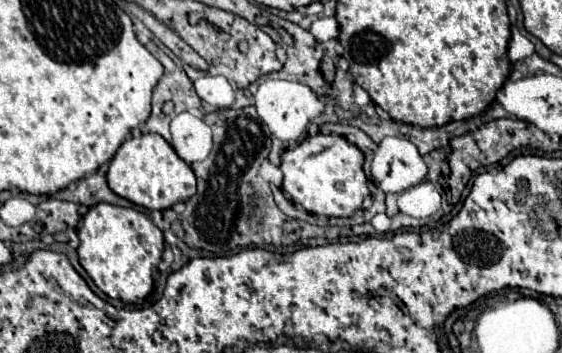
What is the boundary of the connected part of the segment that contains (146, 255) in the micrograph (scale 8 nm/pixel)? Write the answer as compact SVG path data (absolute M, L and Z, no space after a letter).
M97 203L93 205L87 215L83 215L79 223L79 263L87 271L87 275L93 279L93 283L111 299L121 299L123 303L139 303L143 301L153 287L153 269L161 261L161 253L165 247L165 239L161 229L141 211L131 207L117 207L111 203Z

